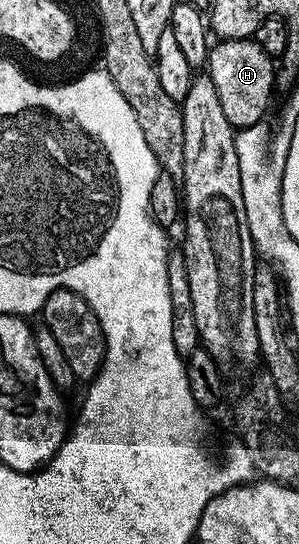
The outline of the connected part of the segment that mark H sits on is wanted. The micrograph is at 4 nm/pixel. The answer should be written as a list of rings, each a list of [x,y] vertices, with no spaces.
[[[226,38],[217,41],[209,49],[206,73],[212,78],[217,88],[222,109],[232,127],[257,126],[259,122],[265,121],[264,113],[267,112],[268,105],[272,102],[272,85],[275,87],[278,82],[277,71],[275,69],[272,71],[272,62],[274,62],[273,55],[268,54],[252,38]]]

